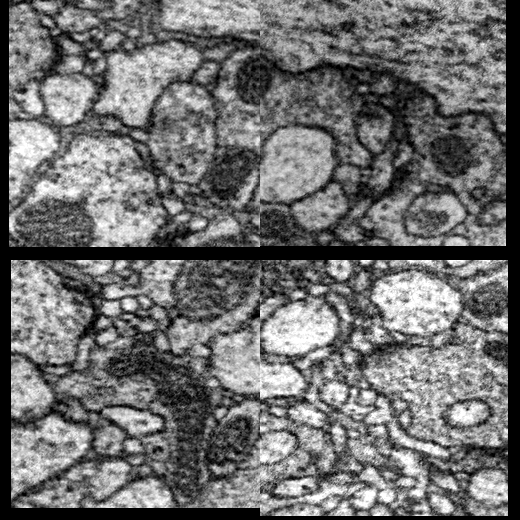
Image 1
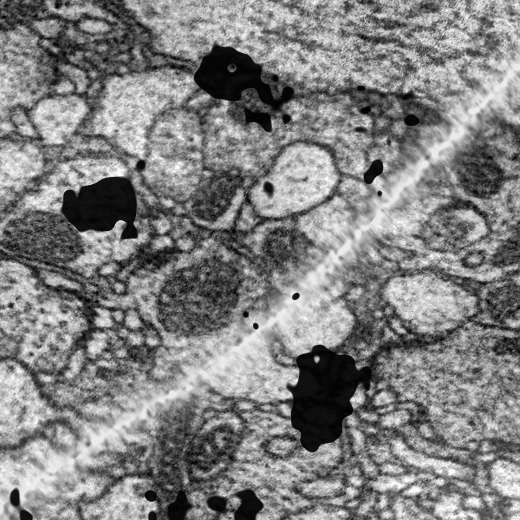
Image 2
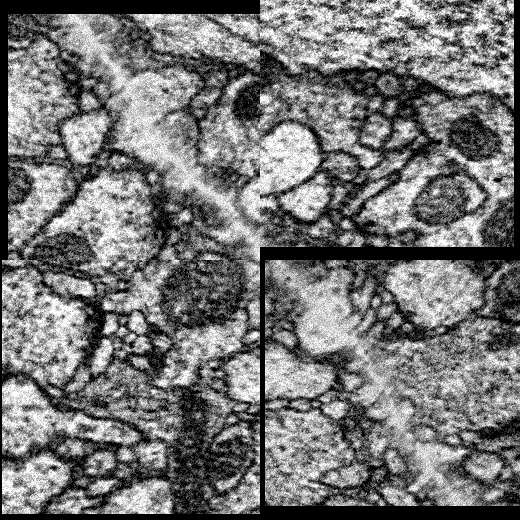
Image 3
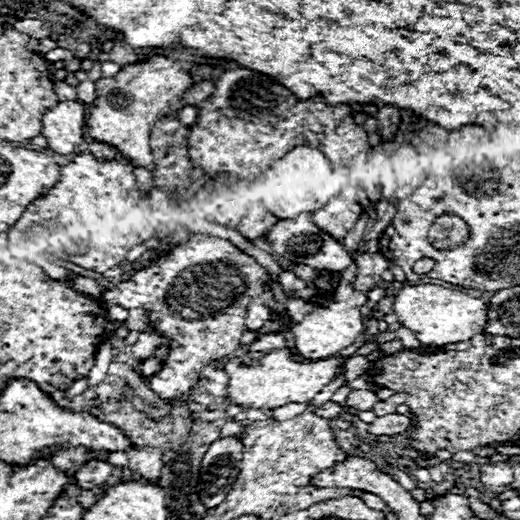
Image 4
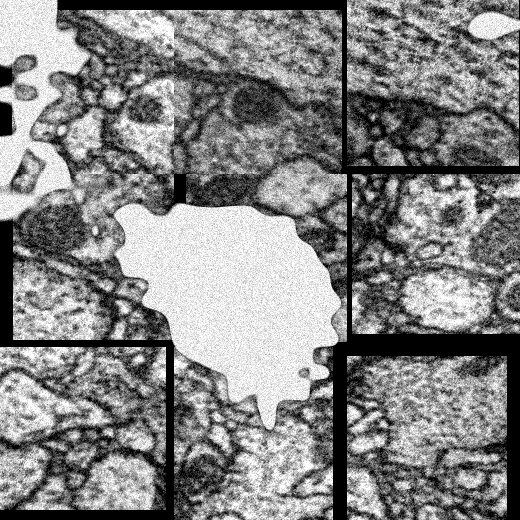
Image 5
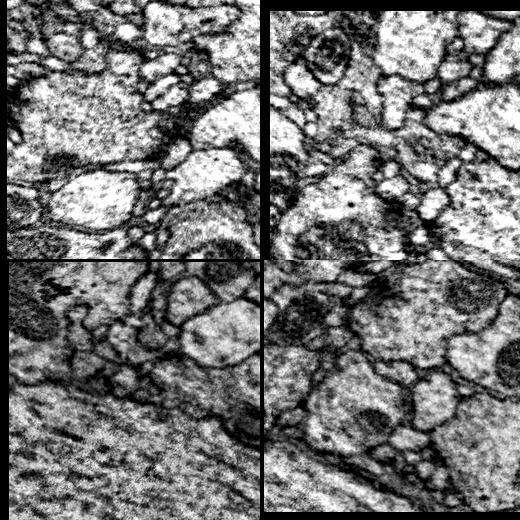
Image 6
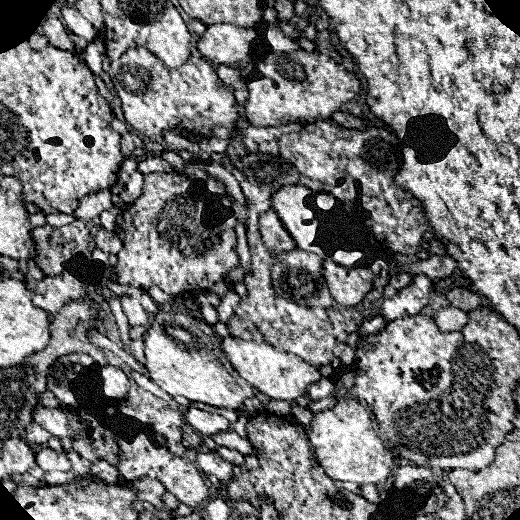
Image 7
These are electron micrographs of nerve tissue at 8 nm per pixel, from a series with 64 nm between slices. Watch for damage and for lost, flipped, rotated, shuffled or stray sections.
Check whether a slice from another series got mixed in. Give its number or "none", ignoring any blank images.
none

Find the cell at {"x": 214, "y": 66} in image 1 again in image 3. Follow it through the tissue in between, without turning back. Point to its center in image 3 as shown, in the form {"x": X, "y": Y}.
{"x": 204, "y": 100}

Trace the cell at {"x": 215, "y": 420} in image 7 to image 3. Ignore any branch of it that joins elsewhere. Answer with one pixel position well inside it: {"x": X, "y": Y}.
{"x": 337, "y": 410}

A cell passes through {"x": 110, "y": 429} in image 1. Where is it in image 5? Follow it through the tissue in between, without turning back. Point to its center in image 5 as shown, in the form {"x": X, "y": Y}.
{"x": 83, "y": 455}

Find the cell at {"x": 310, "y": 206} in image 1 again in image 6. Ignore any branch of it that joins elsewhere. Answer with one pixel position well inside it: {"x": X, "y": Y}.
{"x": 189, "y": 296}

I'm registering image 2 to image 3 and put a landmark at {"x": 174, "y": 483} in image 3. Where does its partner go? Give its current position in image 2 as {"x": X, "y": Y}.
{"x": 157, "y": 475}

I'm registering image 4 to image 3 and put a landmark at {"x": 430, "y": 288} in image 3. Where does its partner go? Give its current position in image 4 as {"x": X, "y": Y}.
{"x": 431, "y": 310}

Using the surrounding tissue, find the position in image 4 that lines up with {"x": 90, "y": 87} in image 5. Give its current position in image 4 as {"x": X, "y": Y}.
{"x": 67, "y": 83}

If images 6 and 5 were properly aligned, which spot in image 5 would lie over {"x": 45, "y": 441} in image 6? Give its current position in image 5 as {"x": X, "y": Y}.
{"x": 470, "y": 59}

